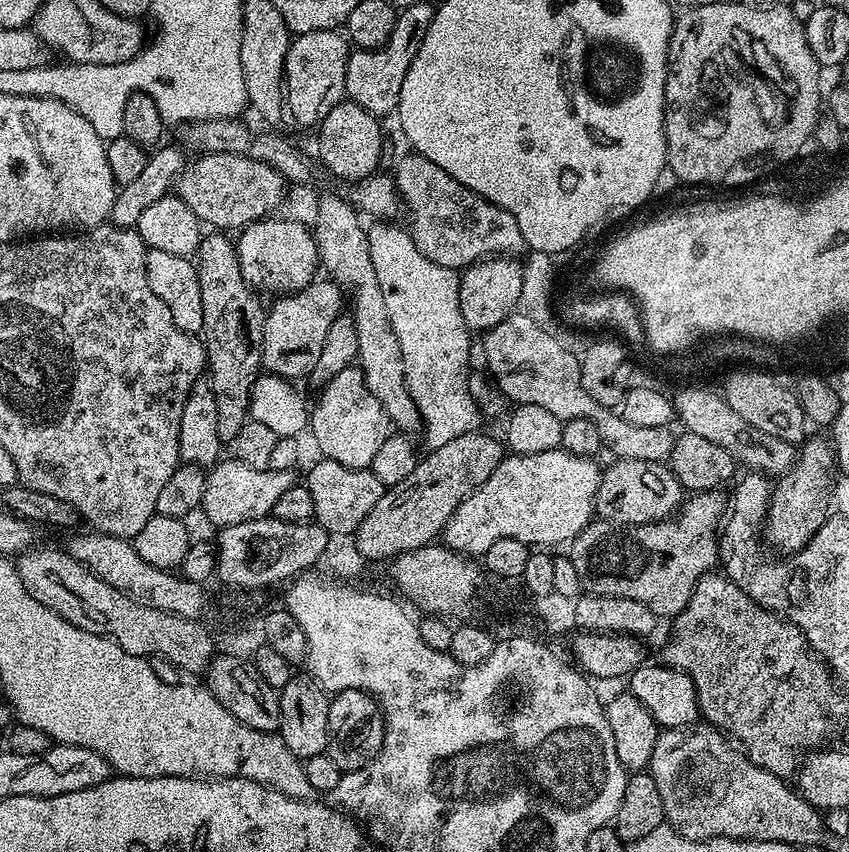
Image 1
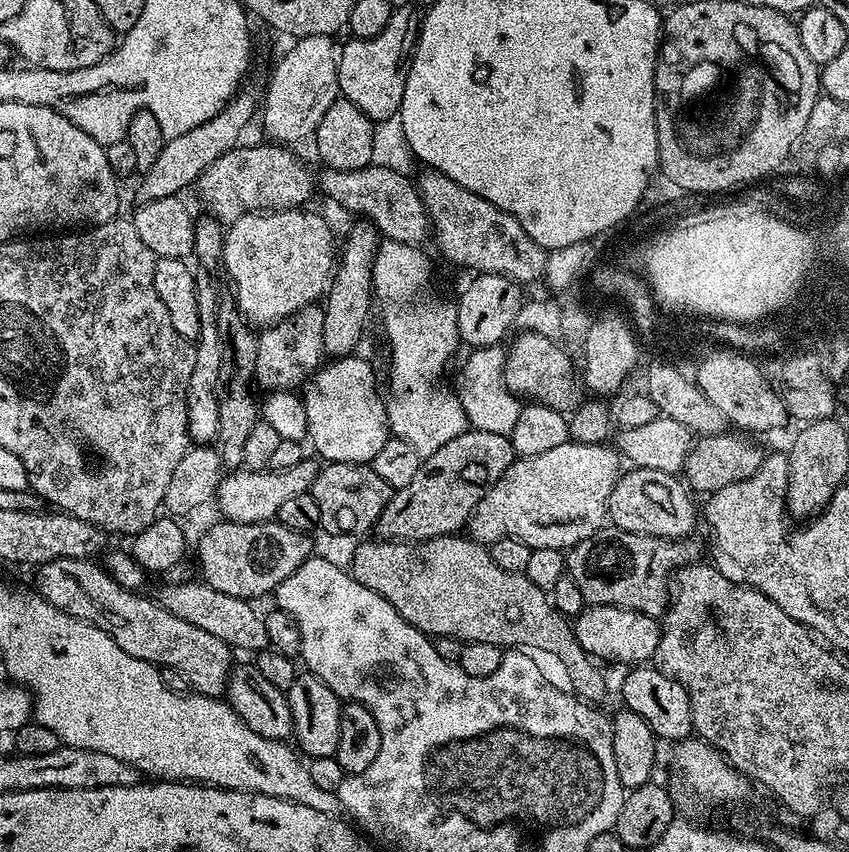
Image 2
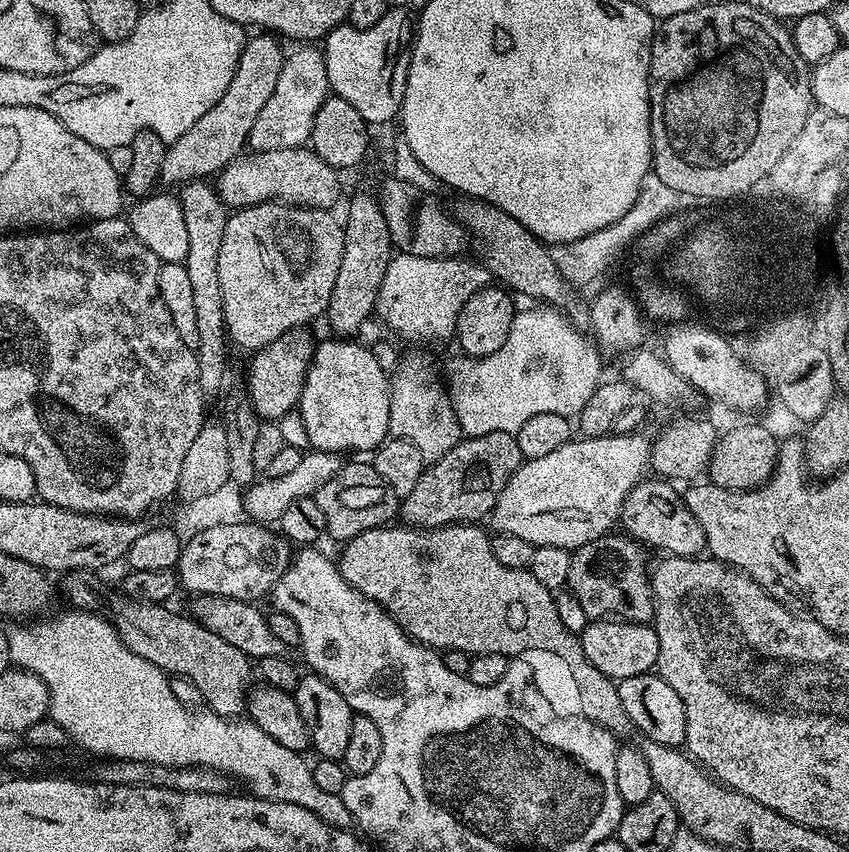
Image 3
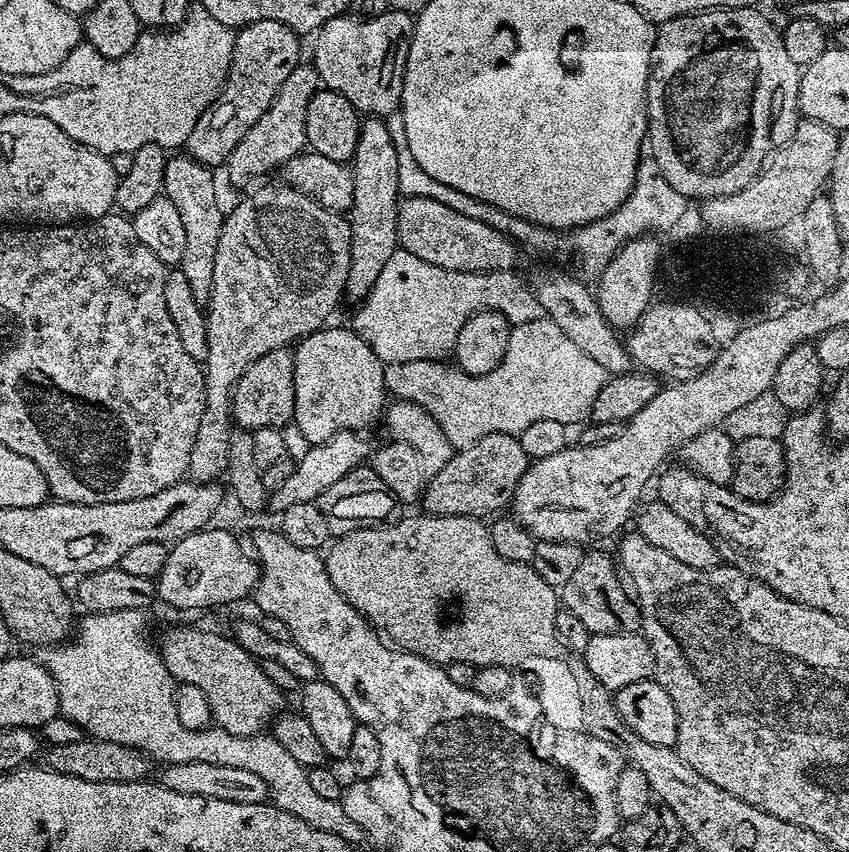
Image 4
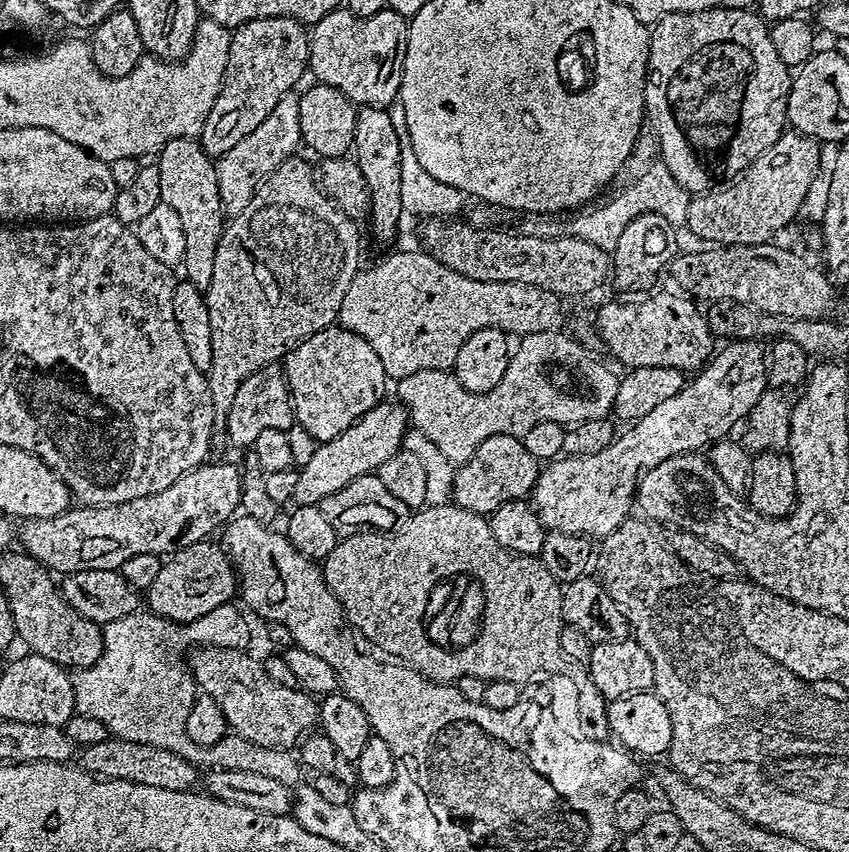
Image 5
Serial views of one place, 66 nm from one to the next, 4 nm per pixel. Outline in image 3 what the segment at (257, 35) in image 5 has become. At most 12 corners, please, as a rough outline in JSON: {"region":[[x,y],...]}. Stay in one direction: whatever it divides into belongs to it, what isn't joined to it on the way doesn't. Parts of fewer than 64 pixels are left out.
{"region":[[275,35],[245,39],[226,94],[168,145],[161,185],[215,177],[278,86]]}

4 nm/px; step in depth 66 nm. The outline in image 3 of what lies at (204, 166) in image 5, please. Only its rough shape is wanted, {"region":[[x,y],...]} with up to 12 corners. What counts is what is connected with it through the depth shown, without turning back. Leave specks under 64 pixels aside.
{"region":[[207,179],[179,189],[198,321],[198,382],[220,392],[228,347],[218,249],[229,209]]}

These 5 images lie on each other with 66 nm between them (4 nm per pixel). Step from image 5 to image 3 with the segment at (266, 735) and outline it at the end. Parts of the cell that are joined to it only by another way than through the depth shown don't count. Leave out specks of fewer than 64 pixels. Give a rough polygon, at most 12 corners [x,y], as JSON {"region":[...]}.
{"region":[[119,599],[134,654],[194,682],[217,716],[245,711],[249,656],[164,604]]}

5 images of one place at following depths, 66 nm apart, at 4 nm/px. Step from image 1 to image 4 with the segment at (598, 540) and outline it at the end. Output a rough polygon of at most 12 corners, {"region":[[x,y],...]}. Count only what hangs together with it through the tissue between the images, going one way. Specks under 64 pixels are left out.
{"region":[[589,551],[562,604],[593,634],[636,632],[617,561]]}

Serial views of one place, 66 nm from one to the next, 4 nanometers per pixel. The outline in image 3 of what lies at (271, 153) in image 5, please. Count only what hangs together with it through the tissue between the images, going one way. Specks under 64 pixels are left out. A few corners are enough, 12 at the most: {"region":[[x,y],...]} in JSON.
{"region":[[323,51],[284,57],[248,135],[254,152],[303,148],[330,95]]}

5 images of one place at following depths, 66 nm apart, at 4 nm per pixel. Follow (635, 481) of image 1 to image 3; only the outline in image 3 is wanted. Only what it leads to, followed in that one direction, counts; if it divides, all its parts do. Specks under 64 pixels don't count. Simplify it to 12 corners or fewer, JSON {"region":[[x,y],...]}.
{"region":[[663,478],[634,485],[623,531],[660,554],[699,557],[704,531]]}

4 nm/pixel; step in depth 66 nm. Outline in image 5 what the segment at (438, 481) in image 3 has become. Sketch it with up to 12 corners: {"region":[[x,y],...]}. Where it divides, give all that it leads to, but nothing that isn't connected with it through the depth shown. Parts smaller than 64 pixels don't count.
{"region":[[518,436],[486,438],[451,499],[480,515],[527,497],[540,462]]}

